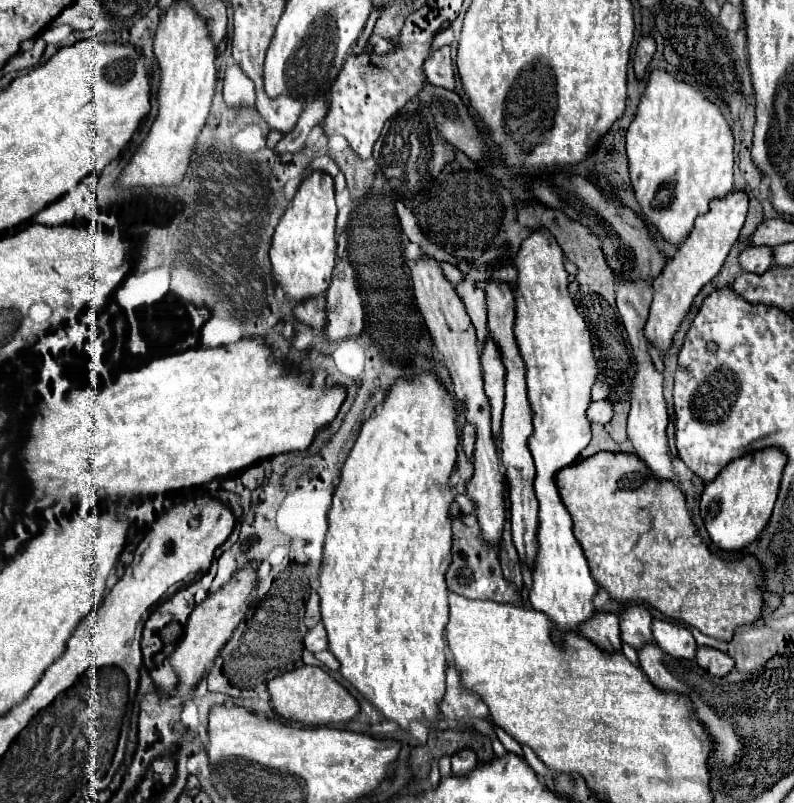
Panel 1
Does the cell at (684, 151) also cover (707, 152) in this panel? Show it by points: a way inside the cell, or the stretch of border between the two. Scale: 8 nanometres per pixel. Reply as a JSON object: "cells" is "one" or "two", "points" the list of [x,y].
{"cells":"one","points":[[693,156]]}

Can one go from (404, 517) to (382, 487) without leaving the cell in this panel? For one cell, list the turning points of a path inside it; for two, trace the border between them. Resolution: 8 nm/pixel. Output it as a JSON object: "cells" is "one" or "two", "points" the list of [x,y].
{"cells":"one","points":[[377,508]]}

